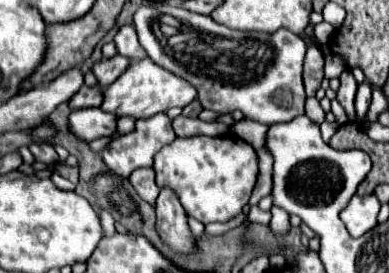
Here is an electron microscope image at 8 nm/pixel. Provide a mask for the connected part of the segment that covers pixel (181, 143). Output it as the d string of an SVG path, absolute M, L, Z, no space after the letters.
M234 135L176 137L170 145L156 153L152 167L156 171L156 185L174 189L186 209L186 215L198 219L200 223L226 223L242 213L252 195L258 177L258 153L250 143Z

